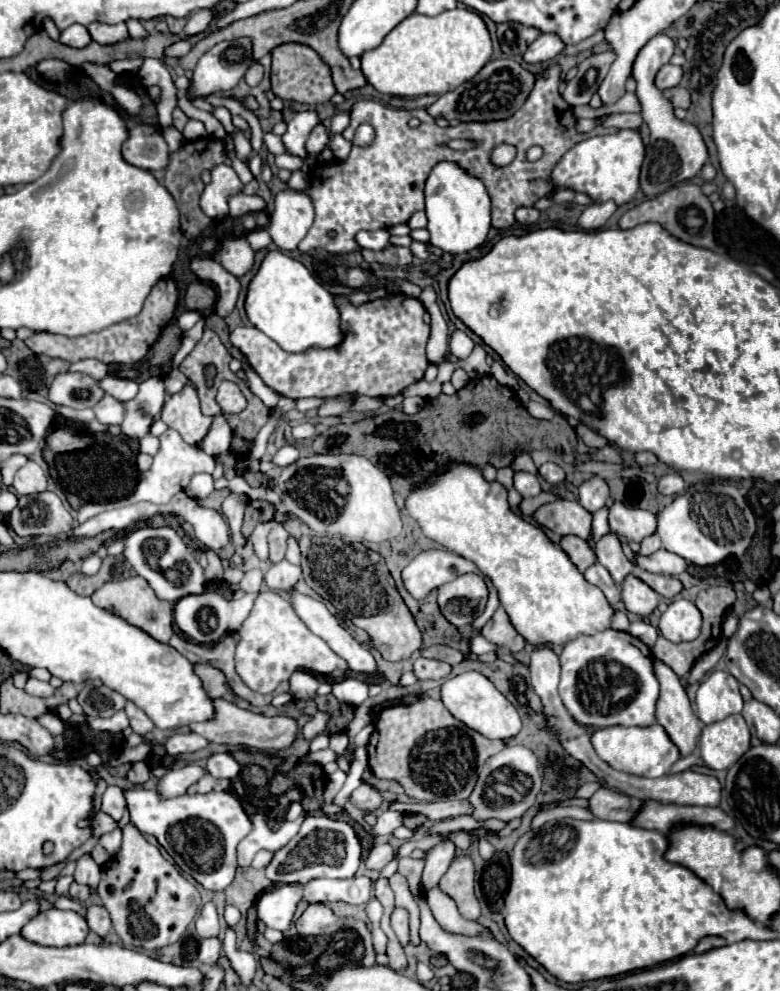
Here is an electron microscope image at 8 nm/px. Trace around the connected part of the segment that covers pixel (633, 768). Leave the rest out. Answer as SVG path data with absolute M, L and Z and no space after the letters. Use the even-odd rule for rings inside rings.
M653 723L649 727L607 727L599 729L591 735L593 749L597 755L609 763L613 769L639 775L639 777L663 777L671 769L671 765L681 757L677 745L669 739L665 729L659 723Z

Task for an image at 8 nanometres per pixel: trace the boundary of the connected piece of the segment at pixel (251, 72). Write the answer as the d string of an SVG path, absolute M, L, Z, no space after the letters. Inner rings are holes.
M255 61L245 73L245 81L247 81L247 85L257 85L261 81L261 77L263 77L263 65L259 61Z

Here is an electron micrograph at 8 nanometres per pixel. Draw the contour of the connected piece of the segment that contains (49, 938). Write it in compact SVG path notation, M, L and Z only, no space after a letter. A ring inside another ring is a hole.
M57 907L33 917L21 931L21 935L33 943L49 947L79 945L89 933L87 921L75 911L61 911Z

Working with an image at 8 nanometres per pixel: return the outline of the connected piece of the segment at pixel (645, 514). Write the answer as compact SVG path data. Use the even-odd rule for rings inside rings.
M609 501L609 527L623 535L627 541L641 543L645 537L653 535L657 529L657 519L651 511L629 507L625 503Z

